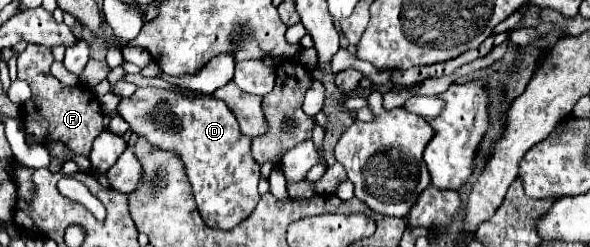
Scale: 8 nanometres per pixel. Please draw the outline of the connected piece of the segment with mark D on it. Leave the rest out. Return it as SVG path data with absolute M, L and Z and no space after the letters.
M138 87L132 97L126 97L118 103L118 115L130 125L130 131L138 137L150 141L152 147L162 151L172 151L180 157L184 173L192 185L192 195L198 207L200 217L208 227L214 229L232 229L244 221L258 205L260 193L260 165L250 155L250 139L244 137L238 129L238 121L224 101L214 99L212 95L192 93L184 95L184 89L160 89L160 87Z

